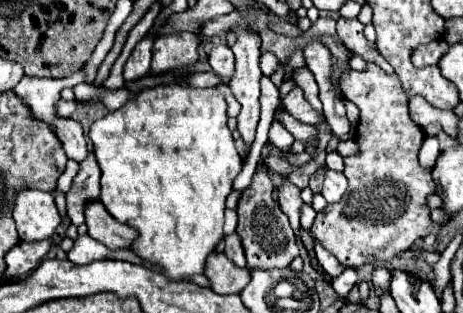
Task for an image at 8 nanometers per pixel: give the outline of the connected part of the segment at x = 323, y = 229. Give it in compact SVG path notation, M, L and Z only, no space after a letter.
M368 63L368 71L364 73L354 69L344 71L340 77L340 89L344 97L360 109L360 121L354 139L358 143L358 153L344 159L344 175L348 179L348 189L344 197L338 203L326 205L326 209L316 215L312 231L316 239L326 247L326 251L336 255L342 265L360 267L378 259L388 261L400 251L410 249L418 239L424 239L432 231L430 207L426 197L436 193L436 183L430 169L424 169L418 161L418 151L424 143L424 131L418 123L410 119L408 95L398 75L388 75L378 65Z

